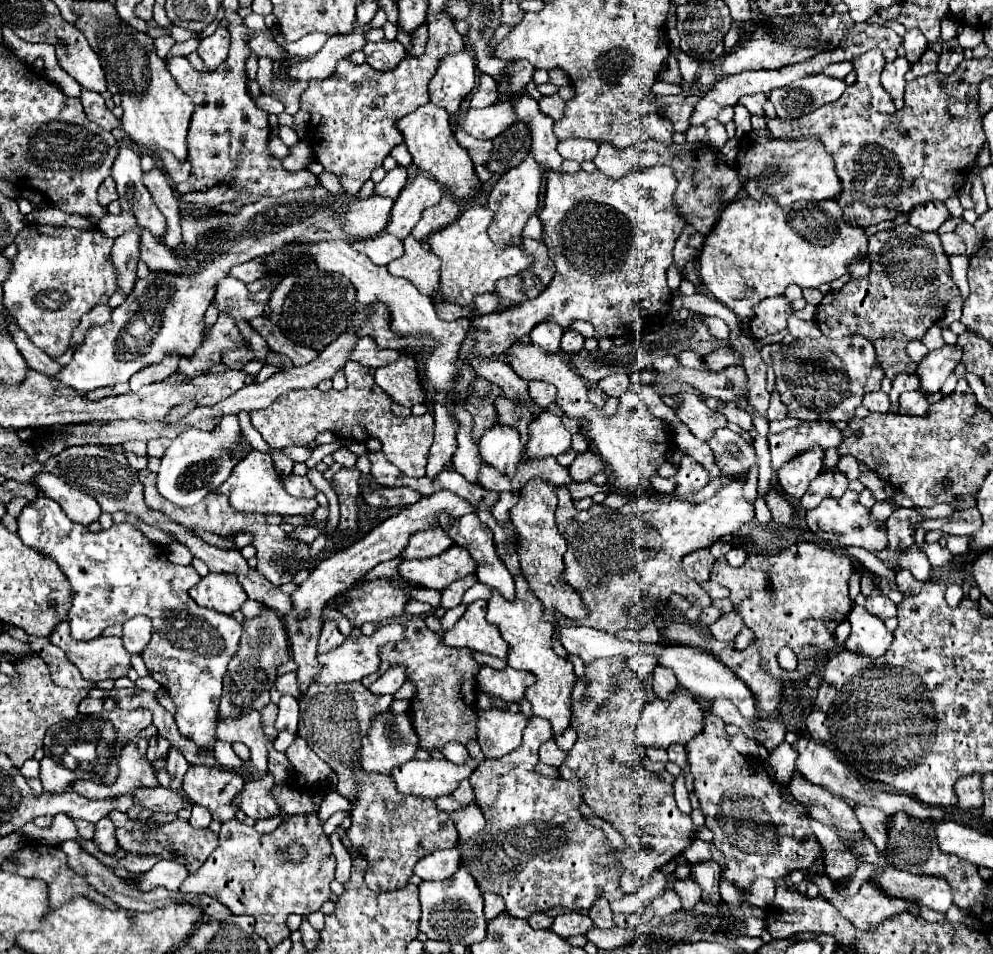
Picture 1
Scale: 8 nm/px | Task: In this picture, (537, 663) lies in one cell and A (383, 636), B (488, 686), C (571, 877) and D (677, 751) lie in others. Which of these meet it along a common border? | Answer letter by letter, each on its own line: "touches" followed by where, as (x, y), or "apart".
A: apart
B: touches (528, 671)
C: touches (548, 721)
D: apart

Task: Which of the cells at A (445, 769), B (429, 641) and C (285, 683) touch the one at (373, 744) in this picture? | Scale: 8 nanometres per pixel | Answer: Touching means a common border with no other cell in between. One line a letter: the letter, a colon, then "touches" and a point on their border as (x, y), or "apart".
A: touches (400, 765)
B: touches (414, 728)
C: apart

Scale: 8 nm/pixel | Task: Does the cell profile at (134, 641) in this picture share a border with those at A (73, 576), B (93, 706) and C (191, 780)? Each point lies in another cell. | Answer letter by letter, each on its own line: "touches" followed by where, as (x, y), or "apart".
A: touches (151, 627)
B: apart
C: apart

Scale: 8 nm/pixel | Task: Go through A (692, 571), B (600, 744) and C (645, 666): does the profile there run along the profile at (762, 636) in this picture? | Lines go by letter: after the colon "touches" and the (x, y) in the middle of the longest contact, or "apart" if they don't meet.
A: touches (711, 570)
B: apart
C: apart

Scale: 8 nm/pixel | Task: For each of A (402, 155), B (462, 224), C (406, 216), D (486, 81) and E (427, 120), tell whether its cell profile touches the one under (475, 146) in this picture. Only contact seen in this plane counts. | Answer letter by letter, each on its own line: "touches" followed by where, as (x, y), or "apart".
A: apart
B: apart
C: apart
D: apart
E: touches (462, 147)

